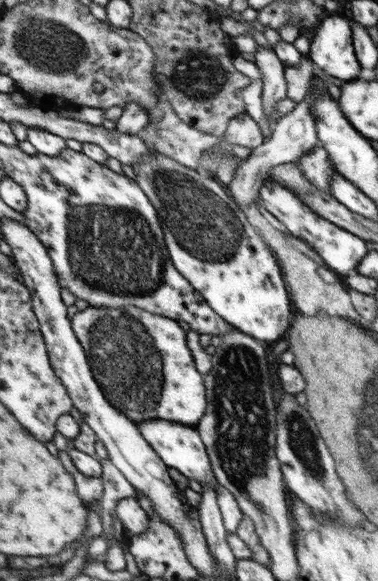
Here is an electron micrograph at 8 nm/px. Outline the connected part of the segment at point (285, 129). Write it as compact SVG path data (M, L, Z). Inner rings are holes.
M306 96L301 102L298 102L292 111L285 116L280 117L273 124L271 136L265 140L261 146L252 150L252 153L246 161L238 166L238 171L234 175L234 179L229 183L228 189L232 192L232 197L240 202L240 205L248 207L259 202L259 191L264 185L264 175L268 175L268 171L276 165L283 163L296 163L296 160L306 152L313 149L320 143L316 132L316 120L312 116L312 96Z

